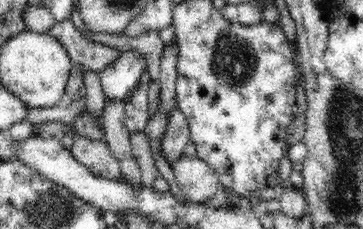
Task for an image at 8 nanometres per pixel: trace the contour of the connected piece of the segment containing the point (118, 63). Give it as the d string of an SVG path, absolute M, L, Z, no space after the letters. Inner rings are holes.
M137 50L120 52L100 75L105 99L119 100L134 91L147 76L147 59Z

